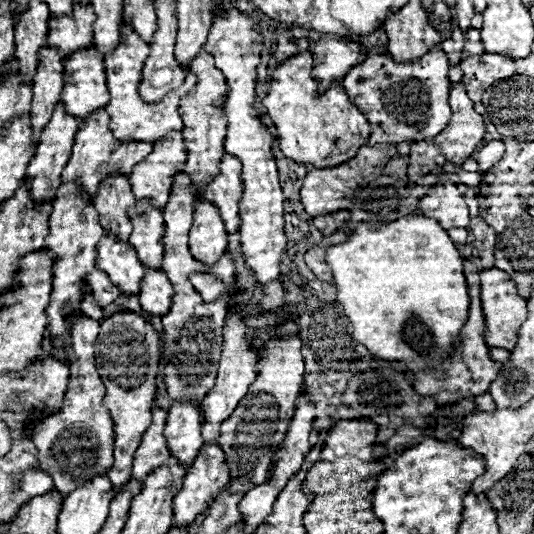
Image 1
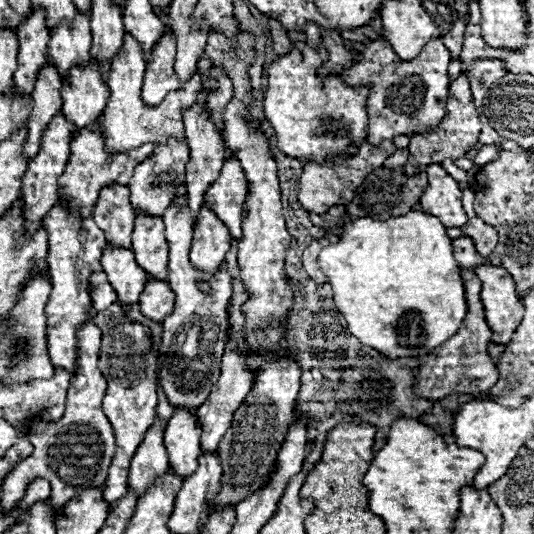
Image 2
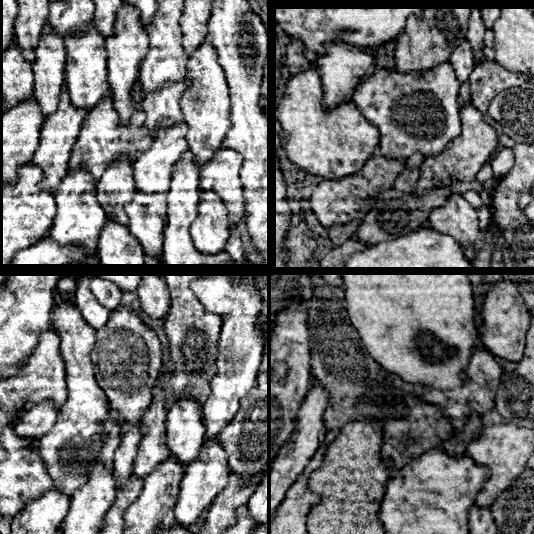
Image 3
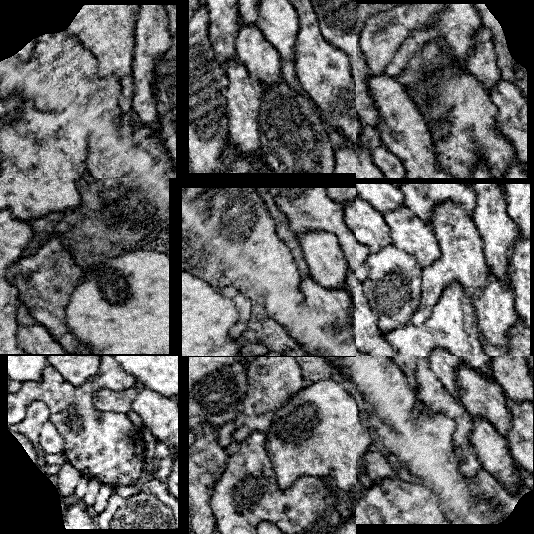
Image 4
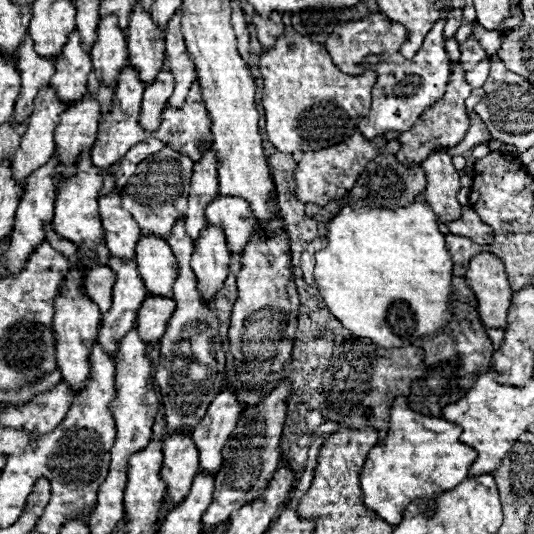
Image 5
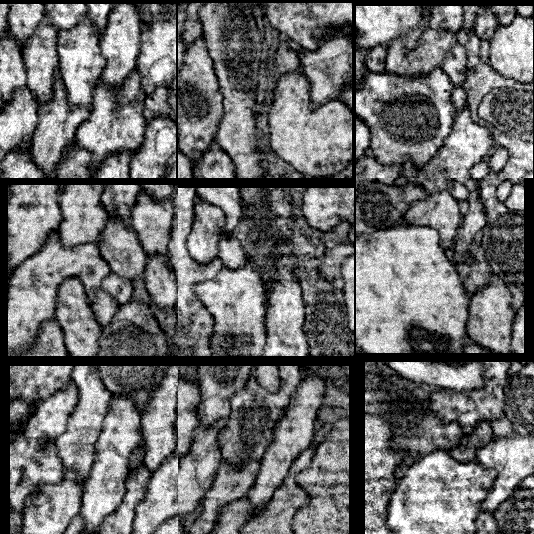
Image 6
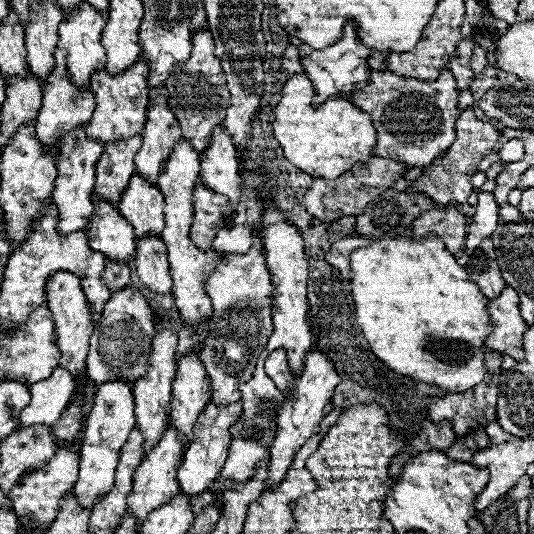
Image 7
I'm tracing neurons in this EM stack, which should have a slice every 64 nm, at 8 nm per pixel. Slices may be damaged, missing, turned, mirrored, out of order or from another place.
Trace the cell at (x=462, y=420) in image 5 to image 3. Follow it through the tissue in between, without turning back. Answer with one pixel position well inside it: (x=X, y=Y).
(x=504, y=449)

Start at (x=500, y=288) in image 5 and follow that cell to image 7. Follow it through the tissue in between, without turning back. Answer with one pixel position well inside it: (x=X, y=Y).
(x=507, y=335)

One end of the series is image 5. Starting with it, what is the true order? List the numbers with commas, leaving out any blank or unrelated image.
5, 4, 2, 1, 3, 6, 7

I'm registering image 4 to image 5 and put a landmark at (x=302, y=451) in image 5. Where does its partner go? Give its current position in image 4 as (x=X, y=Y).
(x=139, y=125)

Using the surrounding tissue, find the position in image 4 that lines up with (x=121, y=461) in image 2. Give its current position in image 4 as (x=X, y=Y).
(x=305, y=17)

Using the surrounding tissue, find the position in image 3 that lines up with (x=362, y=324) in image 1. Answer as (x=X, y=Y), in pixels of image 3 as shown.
(x=365, y=331)

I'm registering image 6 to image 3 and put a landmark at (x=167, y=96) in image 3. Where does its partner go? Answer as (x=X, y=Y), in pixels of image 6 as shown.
(x=162, y=102)

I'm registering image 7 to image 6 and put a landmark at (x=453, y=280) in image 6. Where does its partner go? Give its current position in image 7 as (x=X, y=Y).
(x=463, y=284)

